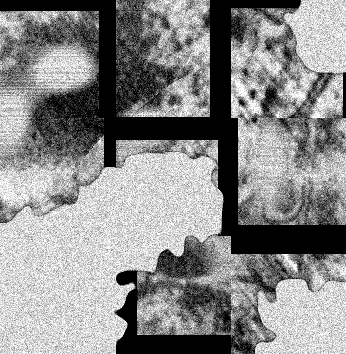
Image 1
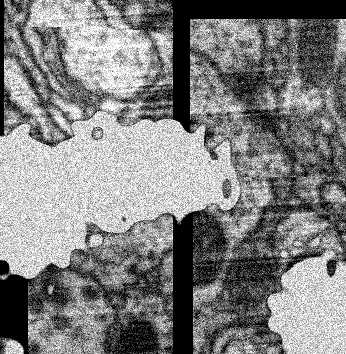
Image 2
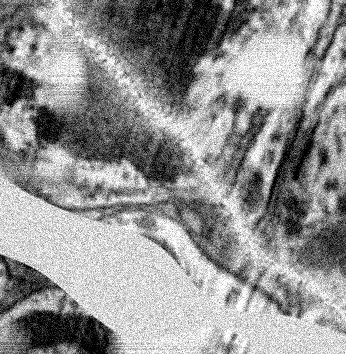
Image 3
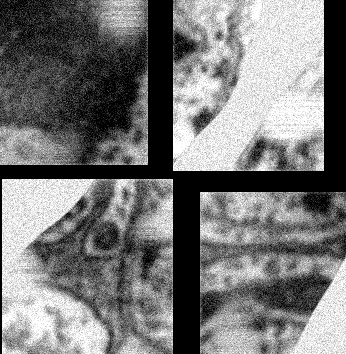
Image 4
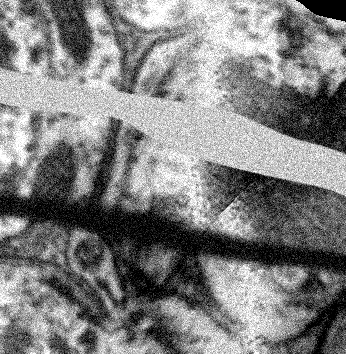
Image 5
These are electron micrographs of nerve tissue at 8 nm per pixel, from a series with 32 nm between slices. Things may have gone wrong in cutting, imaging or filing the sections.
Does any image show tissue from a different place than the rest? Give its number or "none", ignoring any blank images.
2

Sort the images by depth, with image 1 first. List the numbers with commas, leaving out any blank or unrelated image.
1, 5, 4, 3

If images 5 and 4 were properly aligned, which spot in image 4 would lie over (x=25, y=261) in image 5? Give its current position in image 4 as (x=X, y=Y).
(x=125, y=294)

